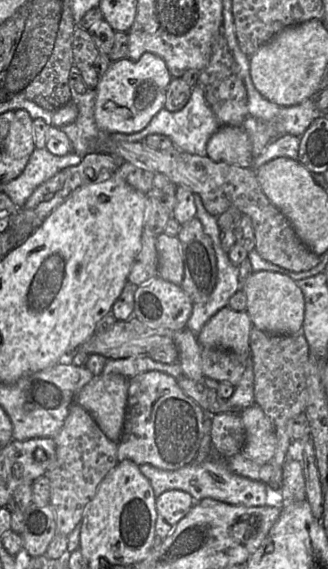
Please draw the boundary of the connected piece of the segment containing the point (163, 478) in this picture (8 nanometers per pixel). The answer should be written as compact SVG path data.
M214 454L202 462L191 463L175 471L159 469L147 463L139 467L150 481L156 498L166 491L177 489L189 493L195 502L211 498L235 506L261 507L266 505L268 487L266 484L235 474L224 460Z

